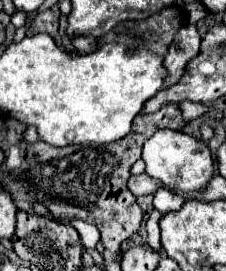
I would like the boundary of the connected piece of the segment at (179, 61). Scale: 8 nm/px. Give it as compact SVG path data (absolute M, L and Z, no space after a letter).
M183 26L175 34L175 40L169 46L169 54L163 60L163 66L169 74L169 78L165 80L165 88L179 84L181 74L185 74L185 66L199 54L199 44L201 44L201 38L195 26Z

